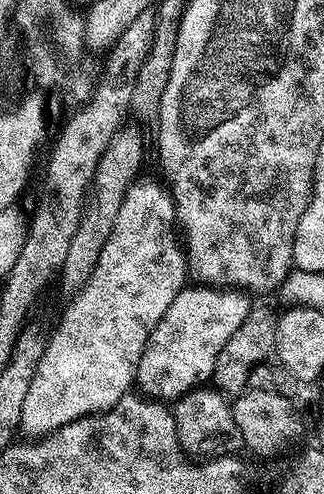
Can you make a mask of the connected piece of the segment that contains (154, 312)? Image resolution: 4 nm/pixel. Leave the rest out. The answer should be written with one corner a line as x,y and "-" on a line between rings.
135,180
128,188
88,284
69,299
70,307
63,312
54,335
42,347
42,359
32,376
32,384
28,384
24,412
20,412
18,429
27,434
27,439
43,438
69,422
104,413
127,397
135,385
138,360
150,333
160,324
164,312
168,312
168,304
187,285
186,256
176,235
174,202
165,185
142,181

